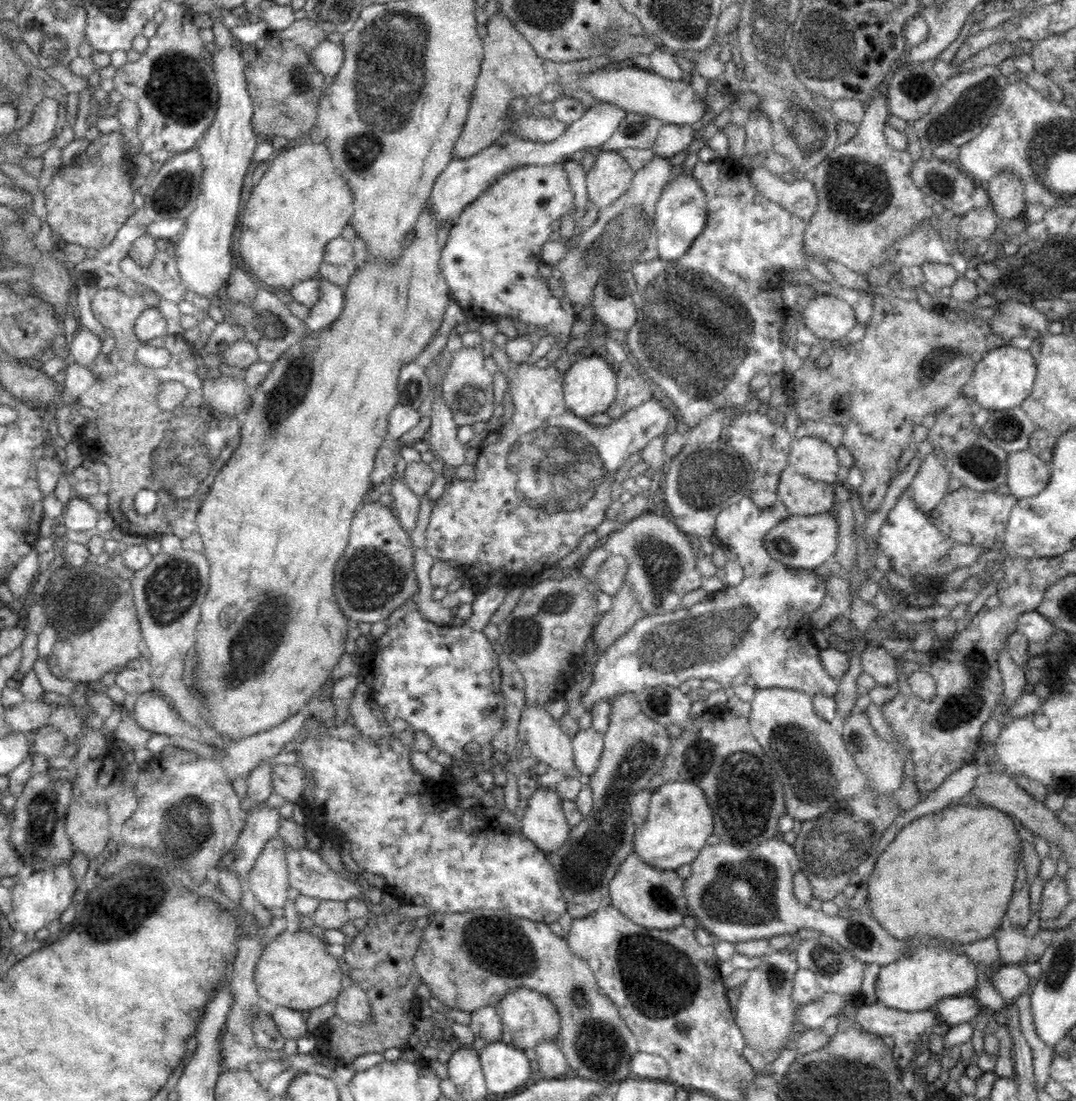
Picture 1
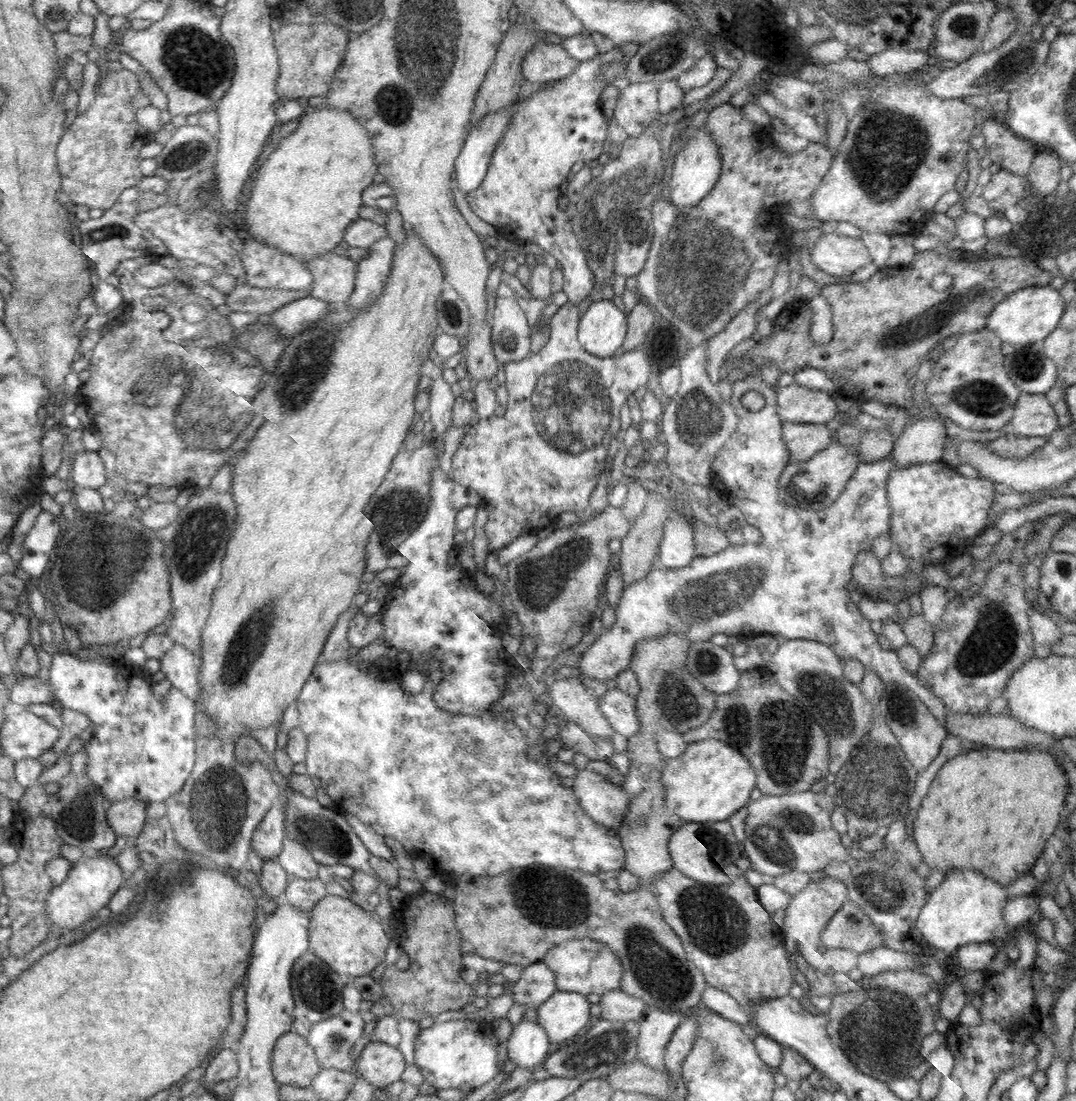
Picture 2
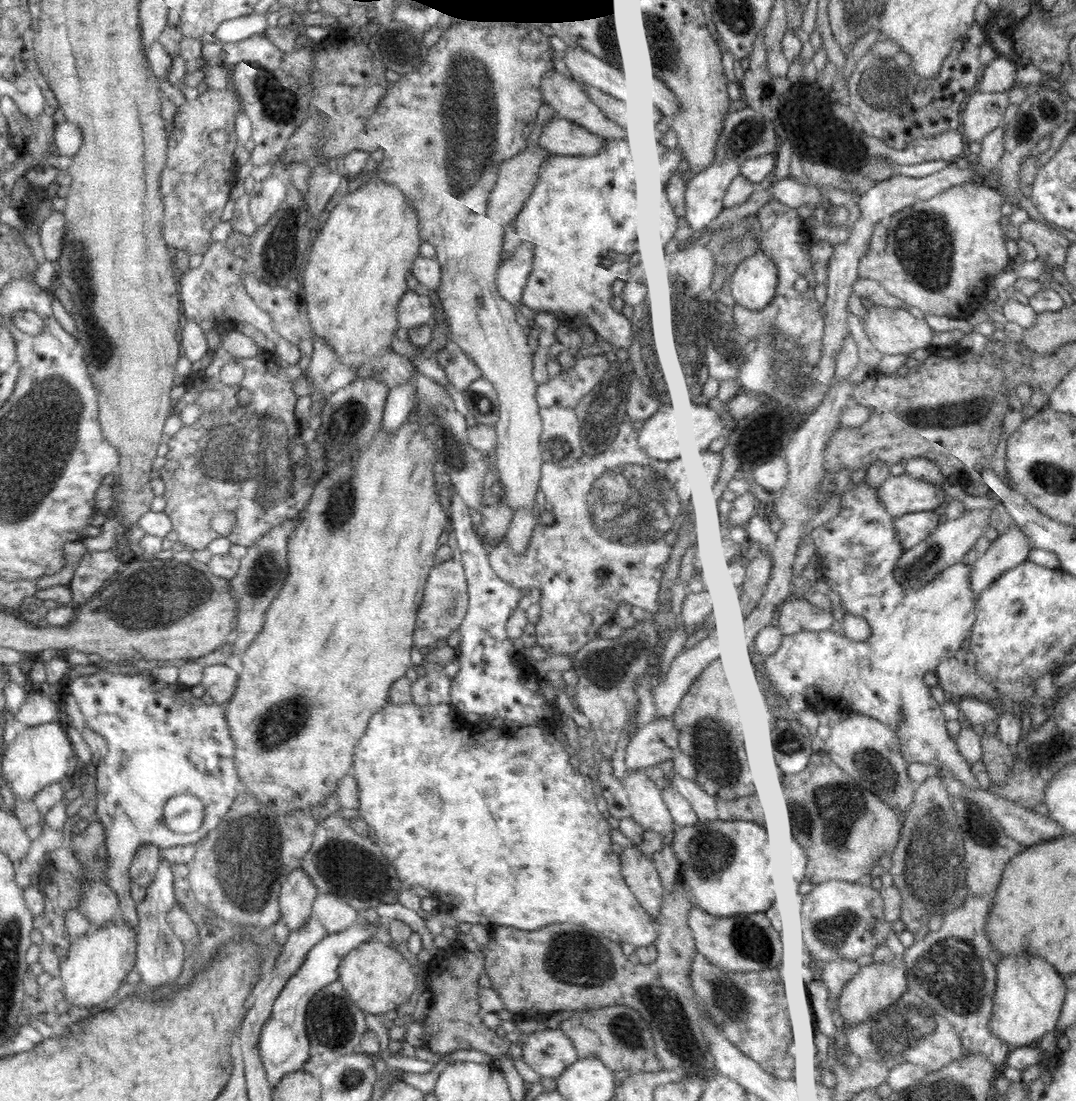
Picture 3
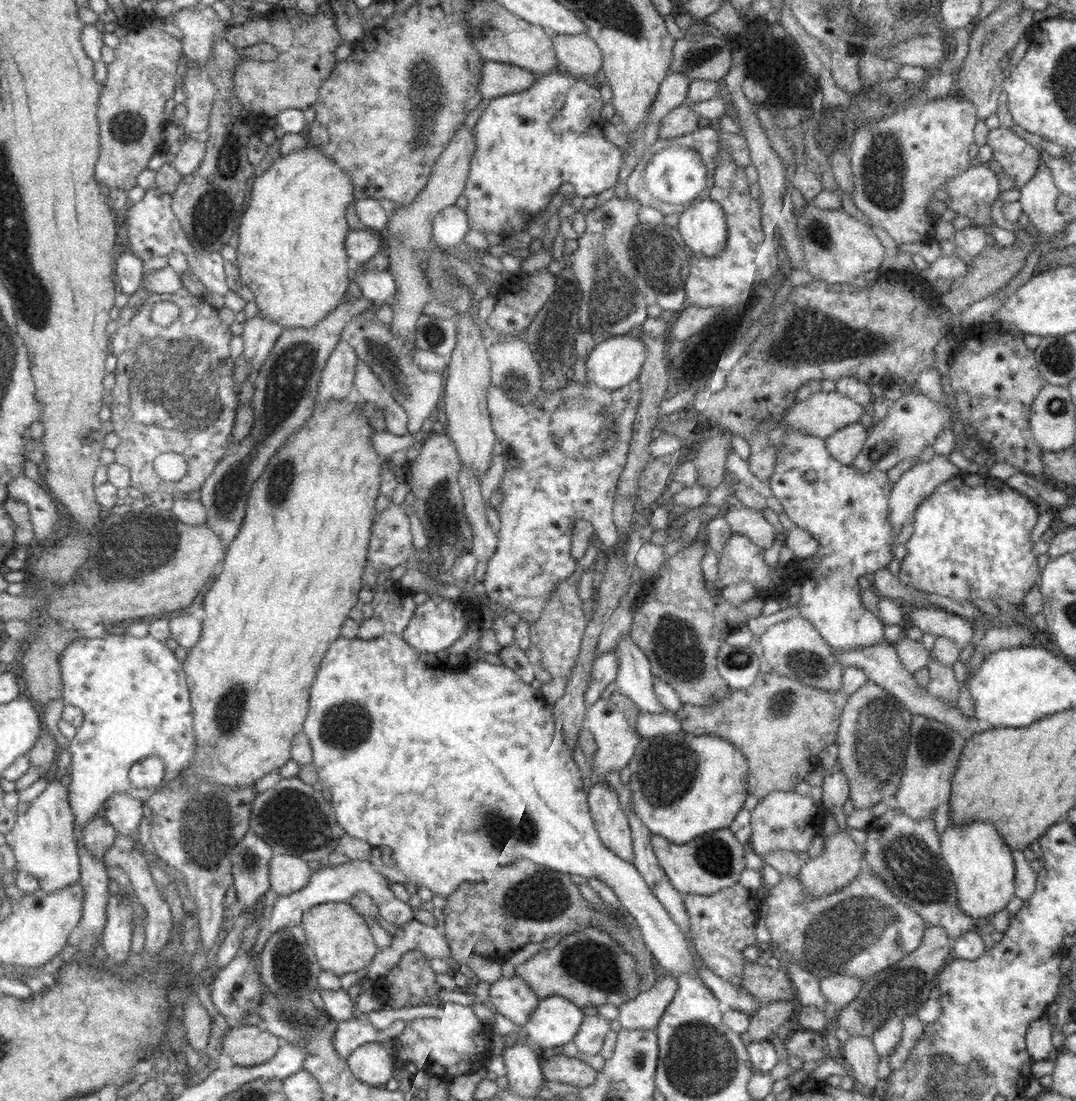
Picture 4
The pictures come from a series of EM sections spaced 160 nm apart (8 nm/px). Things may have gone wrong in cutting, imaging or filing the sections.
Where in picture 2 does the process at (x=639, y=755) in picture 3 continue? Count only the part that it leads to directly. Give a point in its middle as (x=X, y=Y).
(x=794, y=585)

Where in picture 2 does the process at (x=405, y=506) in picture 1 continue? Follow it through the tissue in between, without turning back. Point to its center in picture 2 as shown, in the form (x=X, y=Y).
(x=441, y=400)

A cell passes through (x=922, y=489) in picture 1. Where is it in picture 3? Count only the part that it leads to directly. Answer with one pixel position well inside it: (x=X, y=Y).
(x=1008, y=551)

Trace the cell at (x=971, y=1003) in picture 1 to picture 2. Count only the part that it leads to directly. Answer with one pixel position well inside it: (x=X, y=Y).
(x=979, y=957)

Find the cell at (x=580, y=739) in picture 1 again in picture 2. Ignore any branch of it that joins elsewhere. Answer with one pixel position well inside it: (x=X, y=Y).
(x=617, y=706)

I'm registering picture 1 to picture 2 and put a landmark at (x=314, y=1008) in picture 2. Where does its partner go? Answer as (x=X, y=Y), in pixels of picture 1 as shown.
(x=259, y=1043)

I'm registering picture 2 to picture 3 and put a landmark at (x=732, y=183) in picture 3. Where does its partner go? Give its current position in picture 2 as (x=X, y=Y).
(x=668, y=92)

